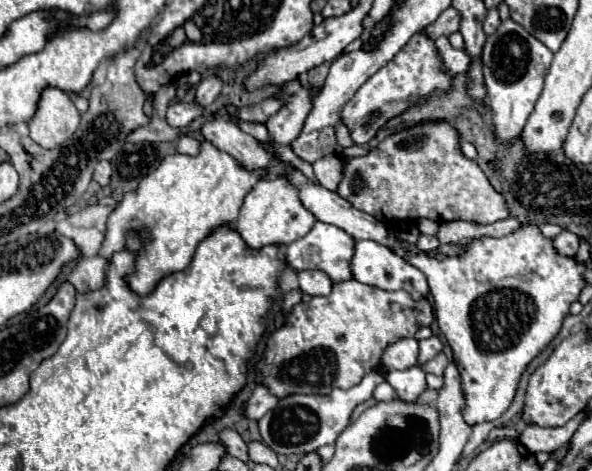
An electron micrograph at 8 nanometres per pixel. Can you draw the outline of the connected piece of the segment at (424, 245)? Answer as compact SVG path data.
M420 235L418 243L416 243L416 247L418 247L420 251L424 251L424 253L434 251L438 245L440 245L440 243L438 243L438 239L436 239L436 237L432 237L432 235Z

